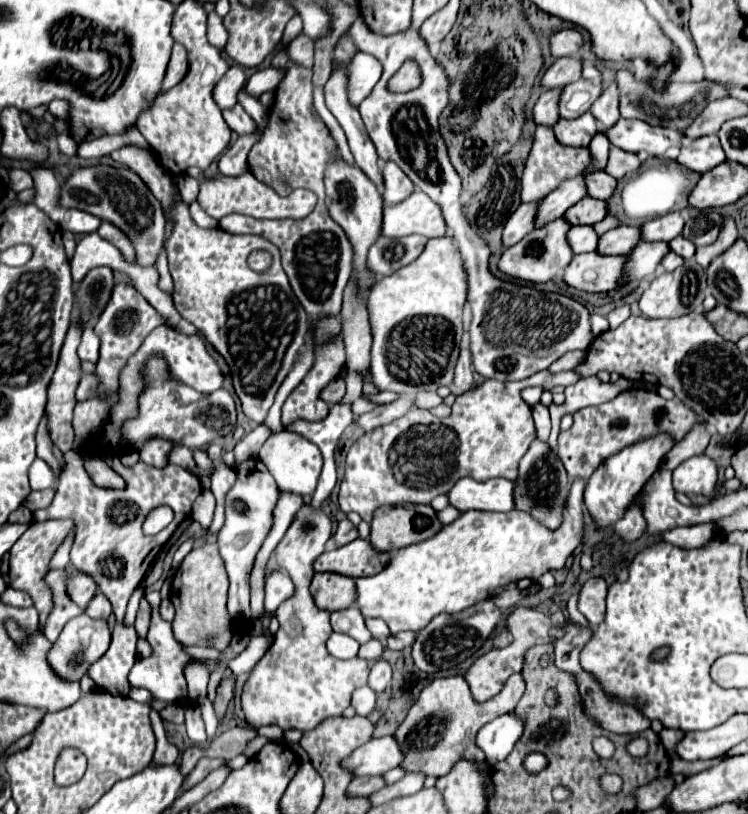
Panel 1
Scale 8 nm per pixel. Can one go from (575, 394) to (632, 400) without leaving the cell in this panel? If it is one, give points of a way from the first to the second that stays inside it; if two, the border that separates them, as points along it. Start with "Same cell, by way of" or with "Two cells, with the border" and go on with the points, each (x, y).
Two cells, with the border (574, 415), (582, 408), (600, 406), (600, 404), (610, 402), (610, 400), (617, 398), (617, 395), (622, 394), (622, 392), (631, 390), (635, 385)

